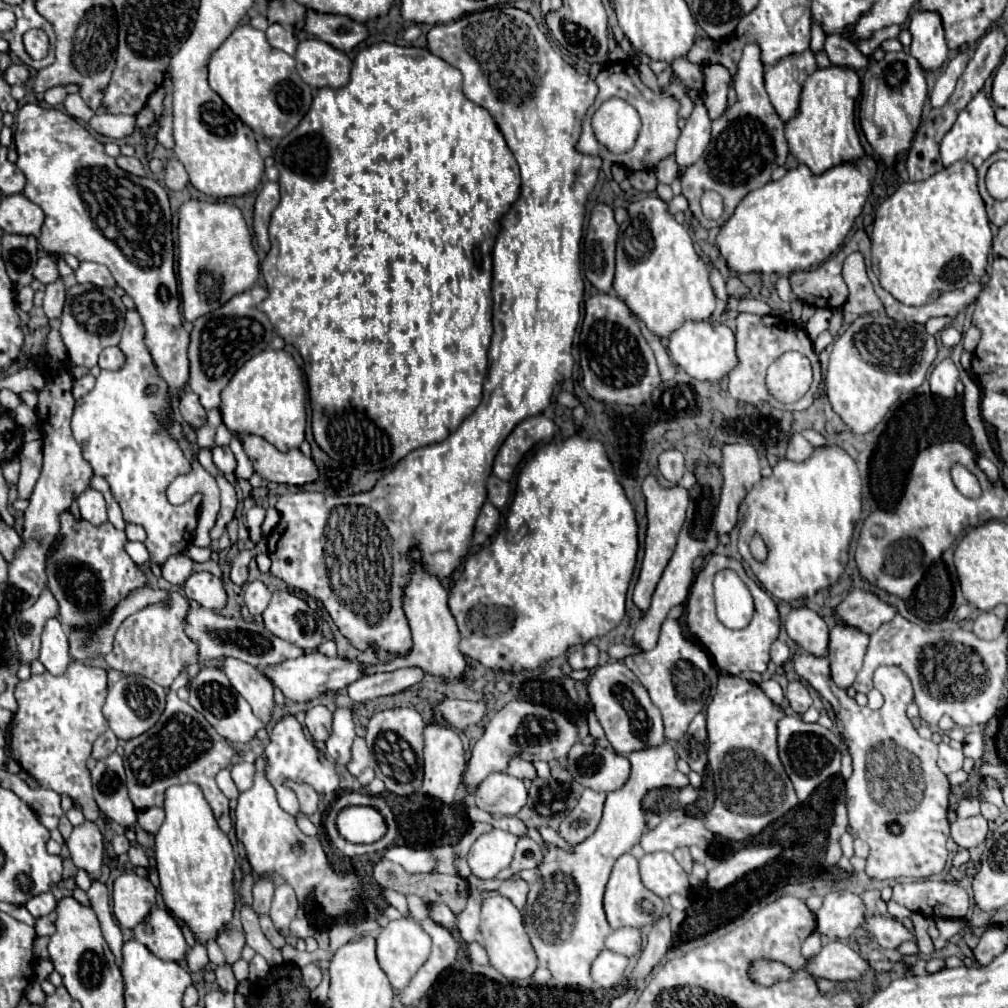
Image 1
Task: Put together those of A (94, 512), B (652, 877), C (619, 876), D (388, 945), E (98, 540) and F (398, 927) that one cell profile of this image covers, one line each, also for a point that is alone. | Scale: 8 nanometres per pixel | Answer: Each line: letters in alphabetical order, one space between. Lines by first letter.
A
B
C
D F
E

